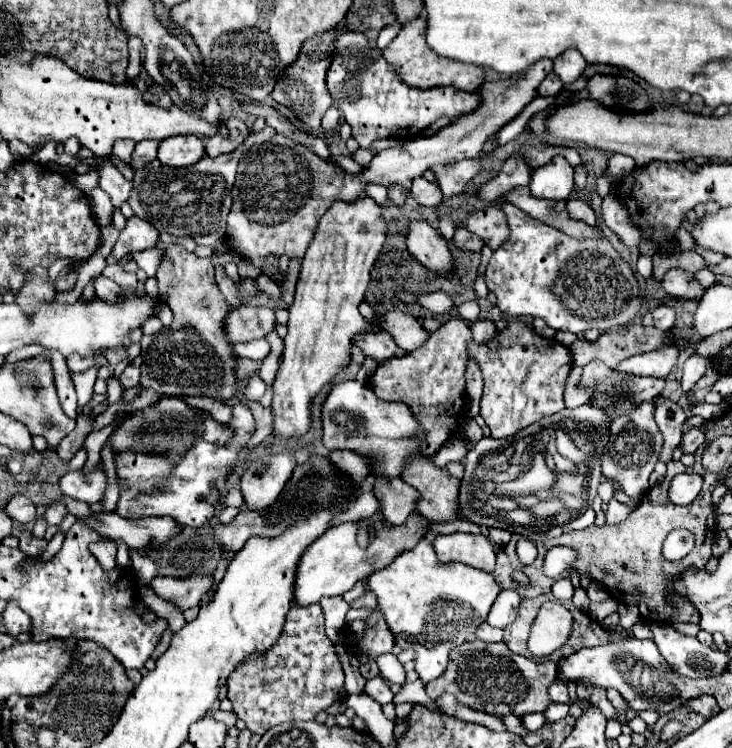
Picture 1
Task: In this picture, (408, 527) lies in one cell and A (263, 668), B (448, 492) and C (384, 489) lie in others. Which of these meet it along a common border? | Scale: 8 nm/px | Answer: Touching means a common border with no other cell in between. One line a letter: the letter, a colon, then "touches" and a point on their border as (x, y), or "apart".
A: touches (306, 605)
B: touches (424, 516)
C: touches (402, 523)

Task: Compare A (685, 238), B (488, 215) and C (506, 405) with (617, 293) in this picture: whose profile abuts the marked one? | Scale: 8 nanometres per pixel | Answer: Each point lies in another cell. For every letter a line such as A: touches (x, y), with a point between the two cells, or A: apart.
A: apart
B: touches (507, 225)
C: touches (523, 318)

